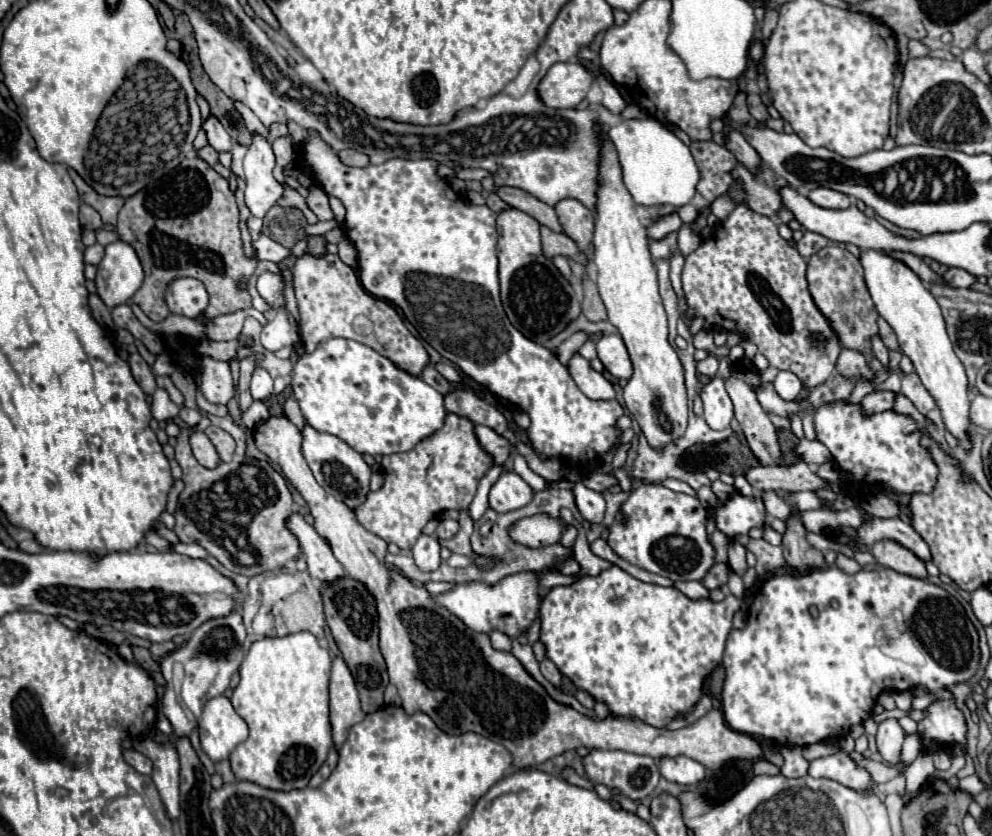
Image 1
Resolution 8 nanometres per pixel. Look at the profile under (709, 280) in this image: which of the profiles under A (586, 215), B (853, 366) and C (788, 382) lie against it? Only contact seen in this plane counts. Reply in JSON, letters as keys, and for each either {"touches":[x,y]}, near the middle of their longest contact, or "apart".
{"A":"apart","B":{"touches":[837,359]},"C":{"touches":[796,377]}}

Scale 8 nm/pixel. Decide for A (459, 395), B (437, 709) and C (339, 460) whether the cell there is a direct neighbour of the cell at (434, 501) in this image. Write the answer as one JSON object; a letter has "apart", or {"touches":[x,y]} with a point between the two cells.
{"A":{"touches":[463,416]},"B":{"touches":[368,529]},"C":{"touches":[364,501]}}

